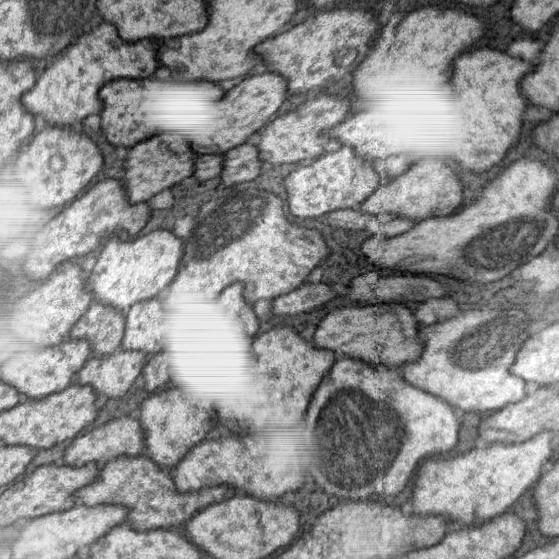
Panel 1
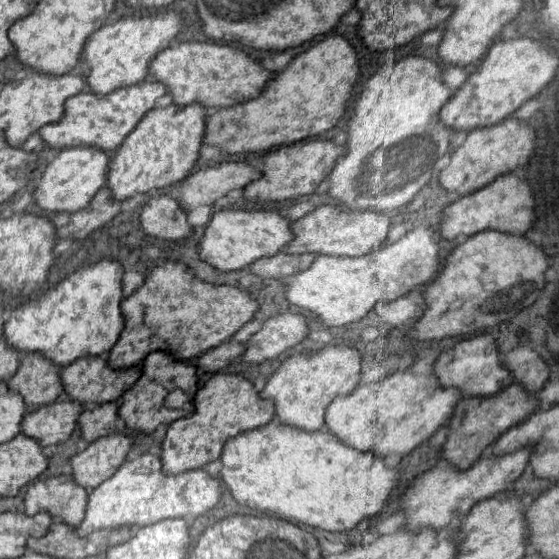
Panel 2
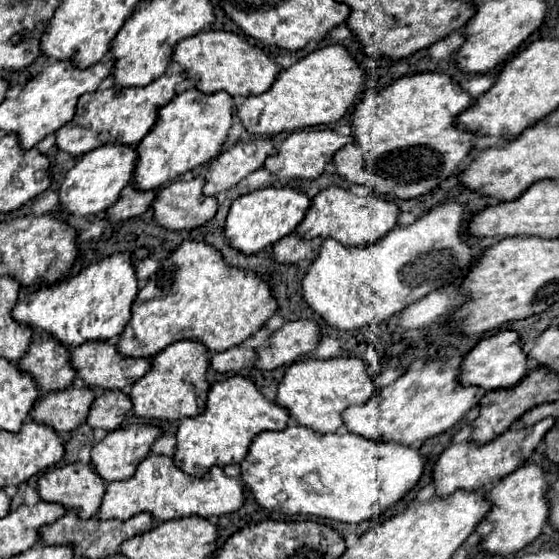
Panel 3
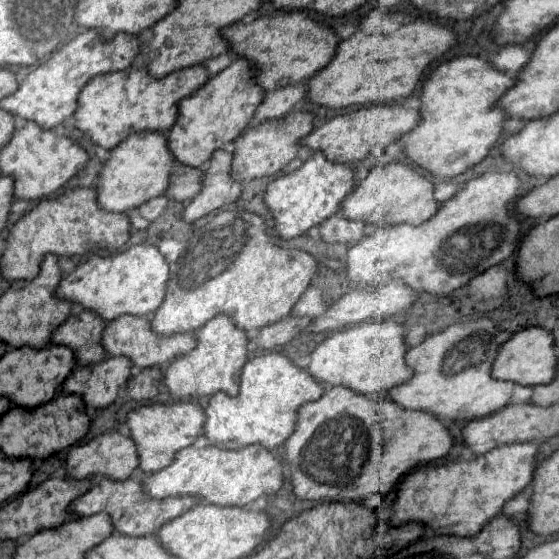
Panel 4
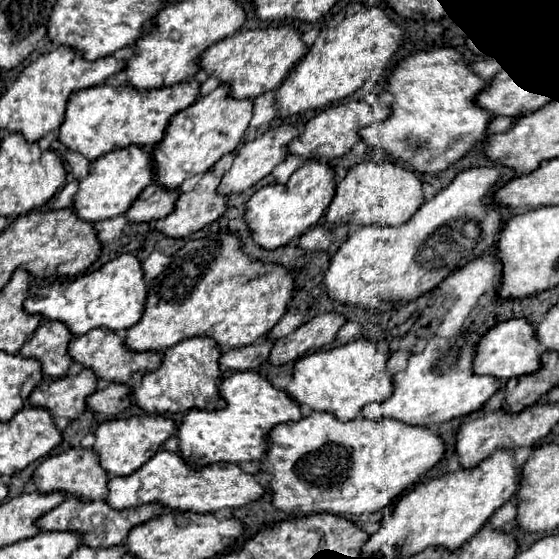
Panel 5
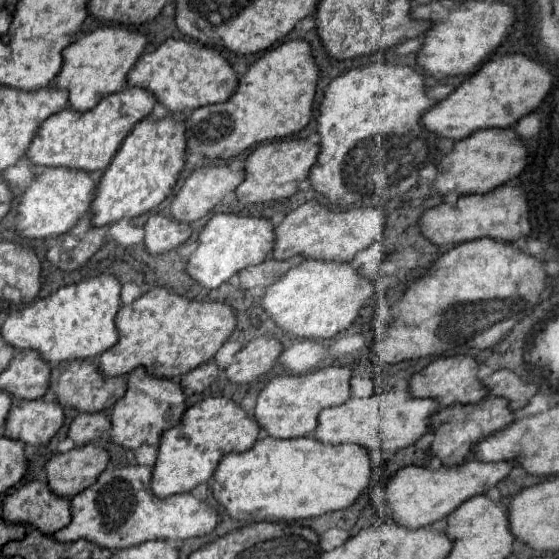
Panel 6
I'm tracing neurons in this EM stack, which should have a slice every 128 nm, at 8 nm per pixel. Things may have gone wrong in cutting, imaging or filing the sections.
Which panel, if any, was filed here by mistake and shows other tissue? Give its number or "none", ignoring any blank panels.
none

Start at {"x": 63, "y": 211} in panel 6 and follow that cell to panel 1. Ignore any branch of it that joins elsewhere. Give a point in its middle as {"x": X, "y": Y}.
{"x": 159, "y": 164}

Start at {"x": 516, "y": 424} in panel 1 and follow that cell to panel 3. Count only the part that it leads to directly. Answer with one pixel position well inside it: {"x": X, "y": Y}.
{"x": 459, "y": 467}

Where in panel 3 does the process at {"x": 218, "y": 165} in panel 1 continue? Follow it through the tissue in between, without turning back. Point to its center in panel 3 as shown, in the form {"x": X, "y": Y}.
{"x": 132, "y": 202}

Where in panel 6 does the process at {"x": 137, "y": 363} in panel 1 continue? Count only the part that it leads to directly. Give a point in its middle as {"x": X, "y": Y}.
{"x": 34, "y": 422}

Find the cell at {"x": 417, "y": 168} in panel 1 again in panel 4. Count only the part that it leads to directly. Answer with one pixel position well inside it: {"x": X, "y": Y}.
{"x": 397, "y": 194}

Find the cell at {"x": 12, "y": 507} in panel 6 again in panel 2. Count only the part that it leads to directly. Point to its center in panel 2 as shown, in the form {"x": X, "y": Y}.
{"x": 59, "y": 495}

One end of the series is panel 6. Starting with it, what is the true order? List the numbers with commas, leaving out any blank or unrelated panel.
6, 2, 3, 5, 4, 1

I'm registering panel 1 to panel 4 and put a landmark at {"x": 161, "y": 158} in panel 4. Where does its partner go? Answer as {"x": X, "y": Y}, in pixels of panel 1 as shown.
{"x": 163, "y": 159}

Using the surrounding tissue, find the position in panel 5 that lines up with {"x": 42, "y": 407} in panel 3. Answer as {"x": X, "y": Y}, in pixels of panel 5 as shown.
{"x": 26, "y": 404}

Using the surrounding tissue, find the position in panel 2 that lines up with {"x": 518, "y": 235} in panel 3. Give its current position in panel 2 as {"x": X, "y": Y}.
{"x": 500, "y": 225}

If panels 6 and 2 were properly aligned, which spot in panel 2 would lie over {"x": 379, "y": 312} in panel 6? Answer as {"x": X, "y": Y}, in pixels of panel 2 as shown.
{"x": 380, "y": 307}

